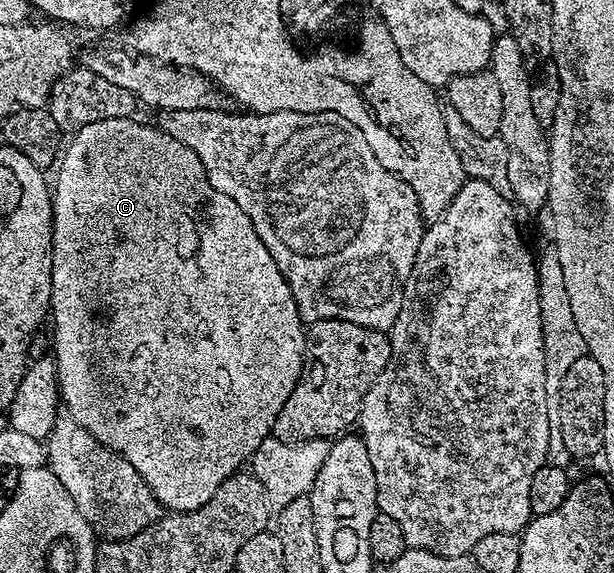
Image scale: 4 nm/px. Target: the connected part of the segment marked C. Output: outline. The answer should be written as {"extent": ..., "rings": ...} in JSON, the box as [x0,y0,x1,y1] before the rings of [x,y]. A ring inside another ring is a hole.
{"extent":[49,118,306,514],"rings":[[[116,118],[110,122],[87,124],[70,137],[73,138],[70,142],[68,139],[67,145],[60,155],[59,165],[56,167],[56,170],[58,169],[57,186],[55,182],[55,189],[52,191],[53,263],[51,264],[51,300],[49,301],[51,322],[53,318],[51,354],[57,363],[57,386],[64,409],[69,410],[71,416],[75,416],[77,423],[83,428],[87,428],[87,432],[91,432],[91,436],[95,436],[95,440],[99,440],[99,444],[103,444],[107,449],[114,450],[119,456],[123,456],[123,460],[127,460],[131,464],[131,468],[135,468],[135,472],[139,472],[139,476],[143,476],[147,488],[151,488],[151,492],[158,498],[166,511],[187,514],[190,510],[203,508],[203,504],[207,504],[207,500],[211,500],[211,496],[215,496],[215,492],[223,484],[223,480],[238,473],[244,467],[241,465],[244,462],[246,465],[252,459],[259,444],[263,444],[263,440],[270,437],[275,420],[279,416],[283,404],[287,404],[287,396],[291,396],[301,375],[301,366],[305,363],[306,331],[303,329],[300,316],[297,315],[297,305],[291,296],[291,288],[287,284],[283,272],[279,272],[275,260],[271,260],[271,252],[267,252],[267,244],[263,244],[263,240],[259,240],[259,232],[255,232],[255,224],[251,224],[247,212],[243,212],[243,208],[239,208],[239,204],[235,204],[235,200],[231,200],[231,196],[223,196],[223,192],[214,188],[199,156],[195,156],[195,152],[191,152],[191,148],[187,148],[187,144],[167,136],[156,125],[144,126],[143,123],[137,121],[133,118]]]}

